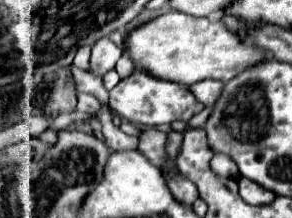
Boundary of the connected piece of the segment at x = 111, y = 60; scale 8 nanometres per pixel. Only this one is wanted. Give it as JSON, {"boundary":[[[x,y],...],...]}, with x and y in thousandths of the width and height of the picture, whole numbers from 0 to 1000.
{"boundary":[[[339,179],[318,206],[318,243],[312,243],[312,335],[346,353],[360,344],[360,326],[387,317],[394,289],[408,280],[421,234],[408,234],[408,216],[380,188],[380,179]]]}

